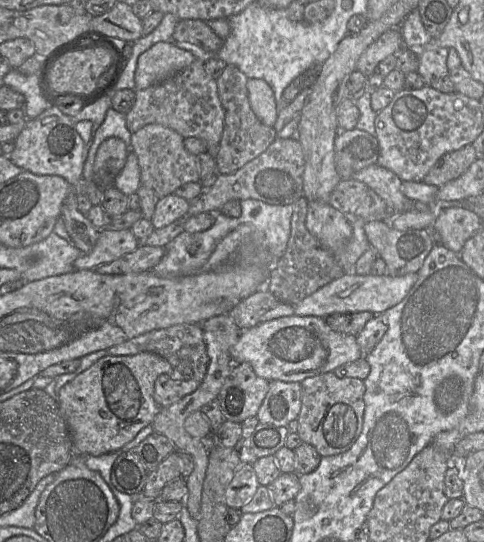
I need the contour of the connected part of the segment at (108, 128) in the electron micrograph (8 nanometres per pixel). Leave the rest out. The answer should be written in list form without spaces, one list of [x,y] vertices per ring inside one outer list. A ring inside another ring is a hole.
[[[112,107],[107,110],[105,119],[96,130],[89,147],[83,168],[83,178],[86,181],[93,181],[93,165],[97,149],[104,140],[110,137],[121,139],[126,144],[127,148],[133,151],[131,145],[131,132],[126,126],[125,115],[114,110]]]

